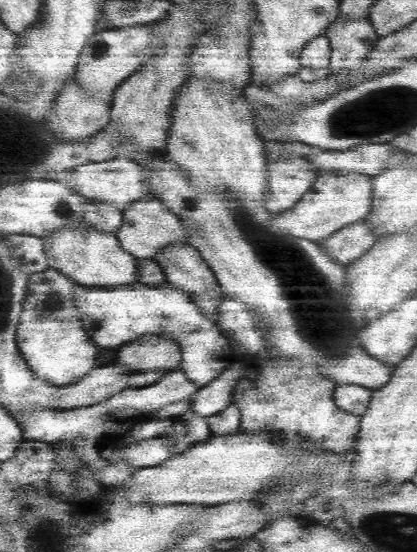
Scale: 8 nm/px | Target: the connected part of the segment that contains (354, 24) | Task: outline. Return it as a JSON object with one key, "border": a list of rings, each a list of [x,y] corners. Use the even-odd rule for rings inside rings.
{"border":[[[337,19],[326,31],[326,37],[331,39],[330,74],[341,73],[344,69],[356,67],[363,61],[367,49],[371,45],[359,45],[361,41],[375,43],[379,34],[373,24],[365,19]]]}

